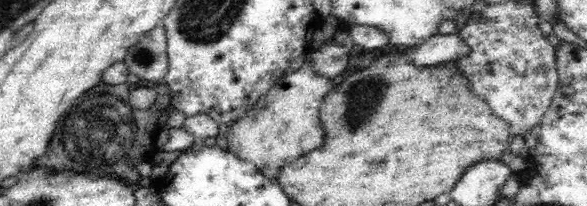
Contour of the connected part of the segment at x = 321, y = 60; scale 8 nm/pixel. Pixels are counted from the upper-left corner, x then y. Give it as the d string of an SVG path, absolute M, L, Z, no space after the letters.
M337 42L325 43L310 55L312 68L330 80L345 71L348 61L349 49Z

